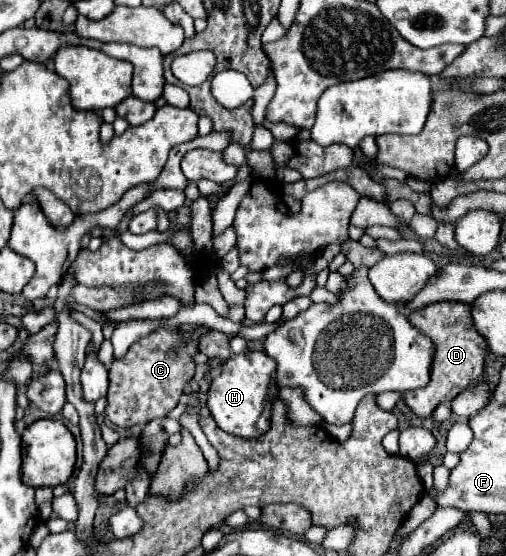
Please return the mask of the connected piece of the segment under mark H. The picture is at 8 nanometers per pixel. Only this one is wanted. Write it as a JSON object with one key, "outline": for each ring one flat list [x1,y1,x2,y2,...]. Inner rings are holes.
{"outline":[[245,351,241,355,229,357,219,373,213,377,207,405,217,421,217,425,231,435,243,437,243,439,257,439,271,427,271,405,277,397,277,385,275,385,275,361,265,355,263,351]]}

